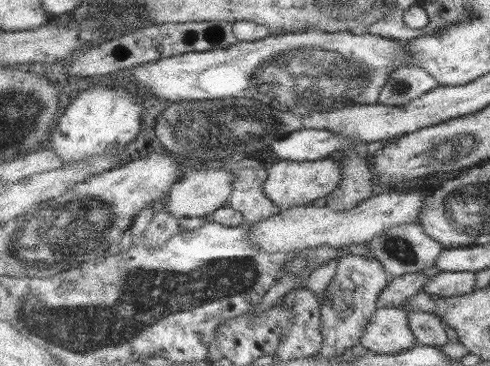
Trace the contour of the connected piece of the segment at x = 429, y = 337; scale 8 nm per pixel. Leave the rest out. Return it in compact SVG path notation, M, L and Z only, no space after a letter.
M423 311L408 313L413 334L420 343L427 346L447 344L447 332L444 323L437 315Z

